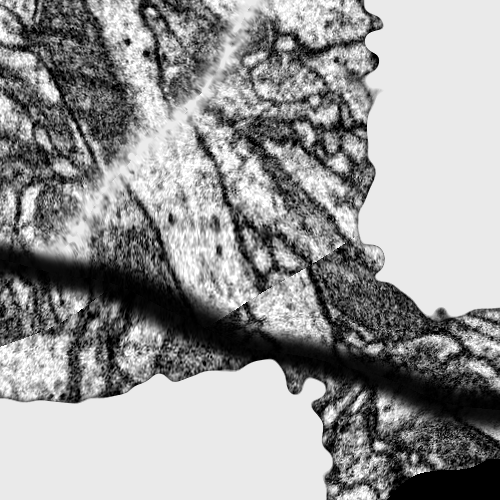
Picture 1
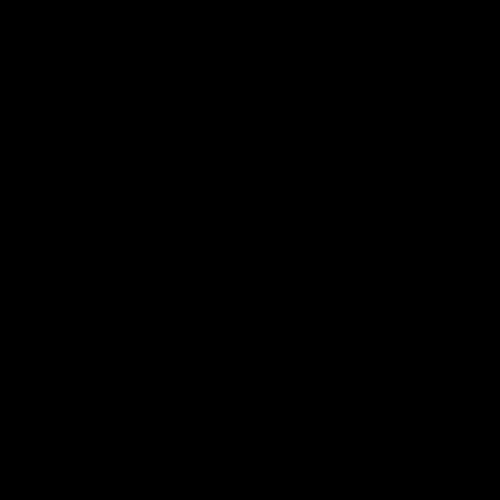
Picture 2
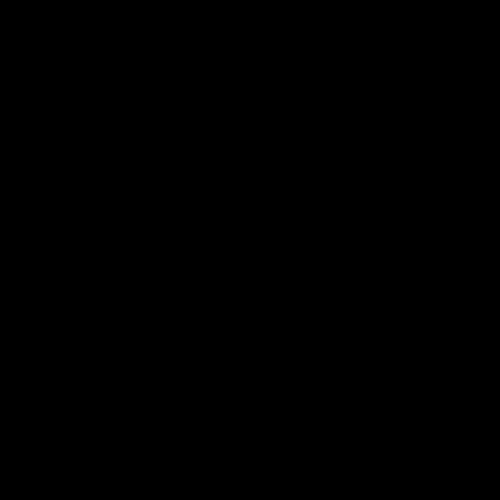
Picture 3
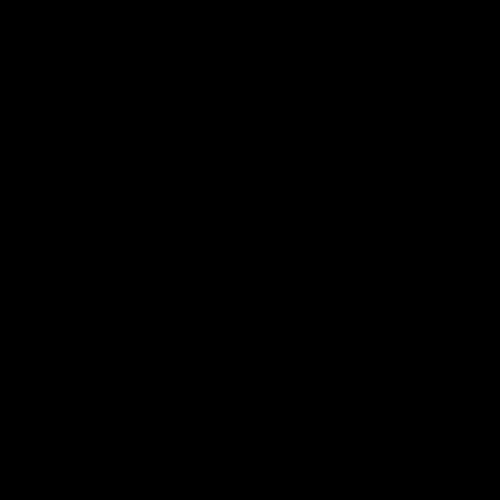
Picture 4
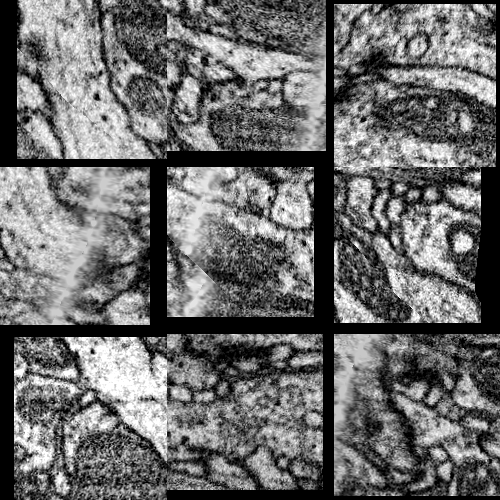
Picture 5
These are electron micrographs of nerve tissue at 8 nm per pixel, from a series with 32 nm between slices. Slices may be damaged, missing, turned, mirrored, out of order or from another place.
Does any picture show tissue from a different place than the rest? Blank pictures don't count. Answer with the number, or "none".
none

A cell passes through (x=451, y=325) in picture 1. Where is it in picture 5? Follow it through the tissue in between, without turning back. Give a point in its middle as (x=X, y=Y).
(x=361, y=190)

